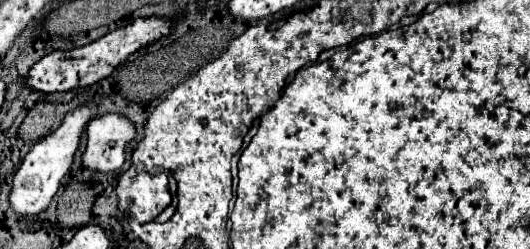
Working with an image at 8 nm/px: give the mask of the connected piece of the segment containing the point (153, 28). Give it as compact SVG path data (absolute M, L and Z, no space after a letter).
M159 17L135 19L133 23L129 23L121 29L115 29L115 31L107 33L105 37L101 37L101 39L89 43L89 45L83 45L83 47L77 47L77 49L71 49L71 51L53 51L53 53L45 55L43 59L39 59L29 69L29 75L25 77L25 83L29 87L37 89L37 91L43 91L43 93L69 91L69 89L75 89L75 87L93 85L93 83L109 77L111 71L121 61L125 61L131 53L135 53L139 47L169 35L169 31L171 31L171 23L165 21L165 19L159 19Z

